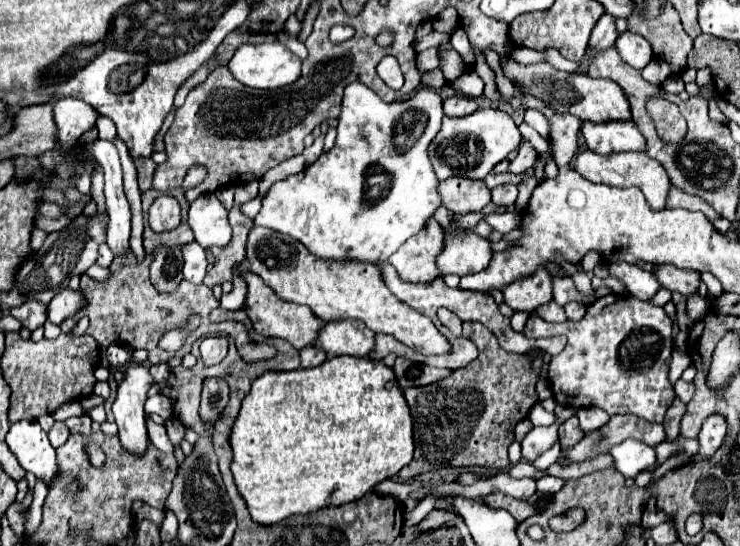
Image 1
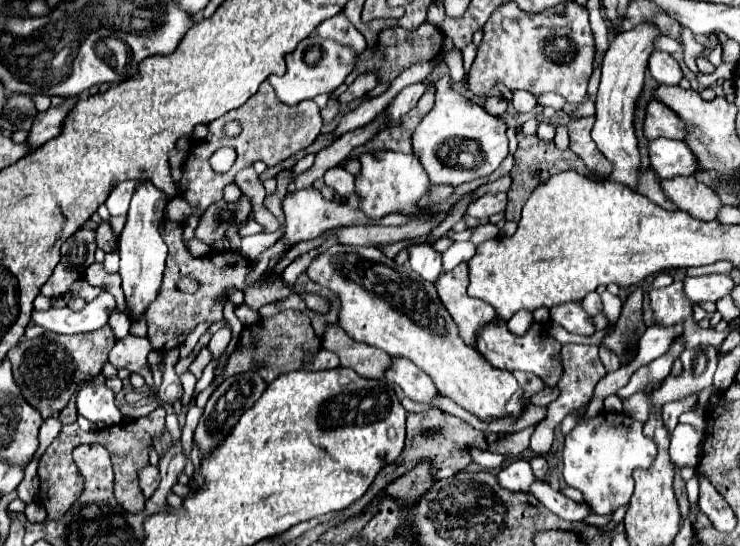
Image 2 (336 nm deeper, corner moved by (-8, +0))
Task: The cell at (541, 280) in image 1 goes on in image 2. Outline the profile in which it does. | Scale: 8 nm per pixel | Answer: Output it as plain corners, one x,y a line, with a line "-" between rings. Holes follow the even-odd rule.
577,302
553,306
551,308
551,320
561,324
571,334
581,334
581,336
593,336
595,334
593,318

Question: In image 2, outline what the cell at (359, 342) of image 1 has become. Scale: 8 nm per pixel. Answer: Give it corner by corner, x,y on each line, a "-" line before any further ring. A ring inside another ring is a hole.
403,358
393,360
391,368
385,374
385,380
401,386
405,396
411,398
413,402
431,404
439,396
433,380
425,372
421,372
415,364

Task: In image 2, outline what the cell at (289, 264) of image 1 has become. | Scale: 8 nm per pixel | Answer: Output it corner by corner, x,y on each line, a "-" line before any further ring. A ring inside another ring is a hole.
335,244
325,254
321,254
317,260
313,260
311,266
307,268
307,276
313,282
317,282
323,288
329,288
331,292
335,292
341,298
339,326
353,340
381,348
391,358
411,360
415,366
419,366
423,372
427,372
433,378
437,390
443,396
451,398
455,404
459,404
461,408
465,408
467,412
471,412
473,416
477,416
483,422
491,422
493,418
507,418
507,416
517,420
523,414
527,404
523,400
523,388
517,384
515,376
511,372
493,368
485,360
485,356
481,356
475,348
467,346
461,340
457,326
453,324
453,318
449,316
449,312
445,308
441,308
441,300
437,296
435,284
423,280
413,270
411,270
411,278
407,278
403,274
405,272
401,270
401,266
395,264
395,260
383,256
381,250
375,246
357,248
357,246

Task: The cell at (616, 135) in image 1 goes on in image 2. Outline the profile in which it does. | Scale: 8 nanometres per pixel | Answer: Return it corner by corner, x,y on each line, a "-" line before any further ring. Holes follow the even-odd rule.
651,140
649,156
653,170
661,178
693,176
697,172
697,156
693,156
693,150
681,140

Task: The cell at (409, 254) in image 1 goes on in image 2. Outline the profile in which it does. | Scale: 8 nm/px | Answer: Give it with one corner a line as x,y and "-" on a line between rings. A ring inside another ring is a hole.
459,264
451,272
441,274
441,278
435,282
443,306
449,310
455,324
459,326
461,338
465,340
465,344
471,344
475,348
479,330
493,322
499,322
499,316
487,302
471,298
467,294
467,286
467,264

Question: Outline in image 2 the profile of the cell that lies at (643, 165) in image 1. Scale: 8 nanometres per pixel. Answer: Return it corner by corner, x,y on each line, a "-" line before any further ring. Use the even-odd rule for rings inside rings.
677,176
671,180
661,180
661,188
669,200
679,206
679,210
685,210
687,214
701,220
715,220
719,208
723,206
721,200
717,200
717,194
695,178

